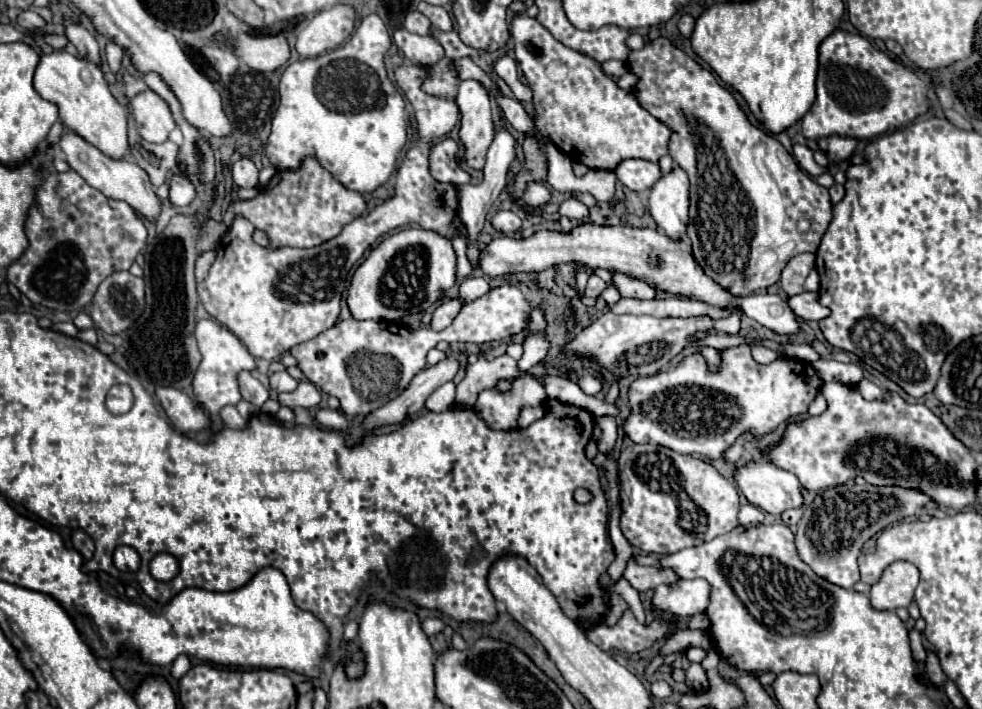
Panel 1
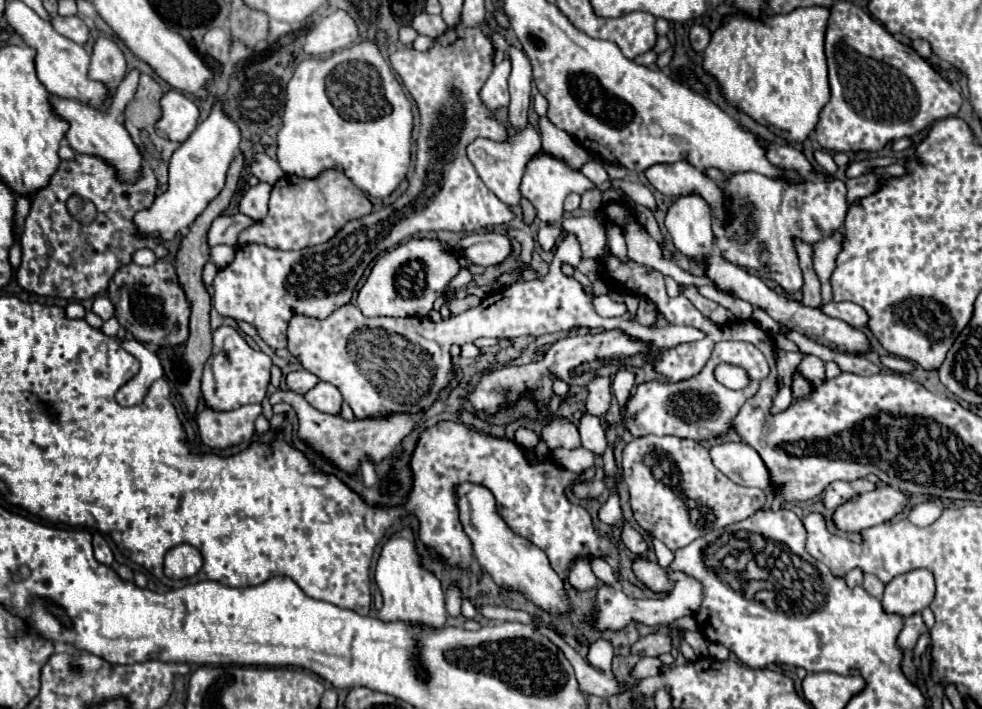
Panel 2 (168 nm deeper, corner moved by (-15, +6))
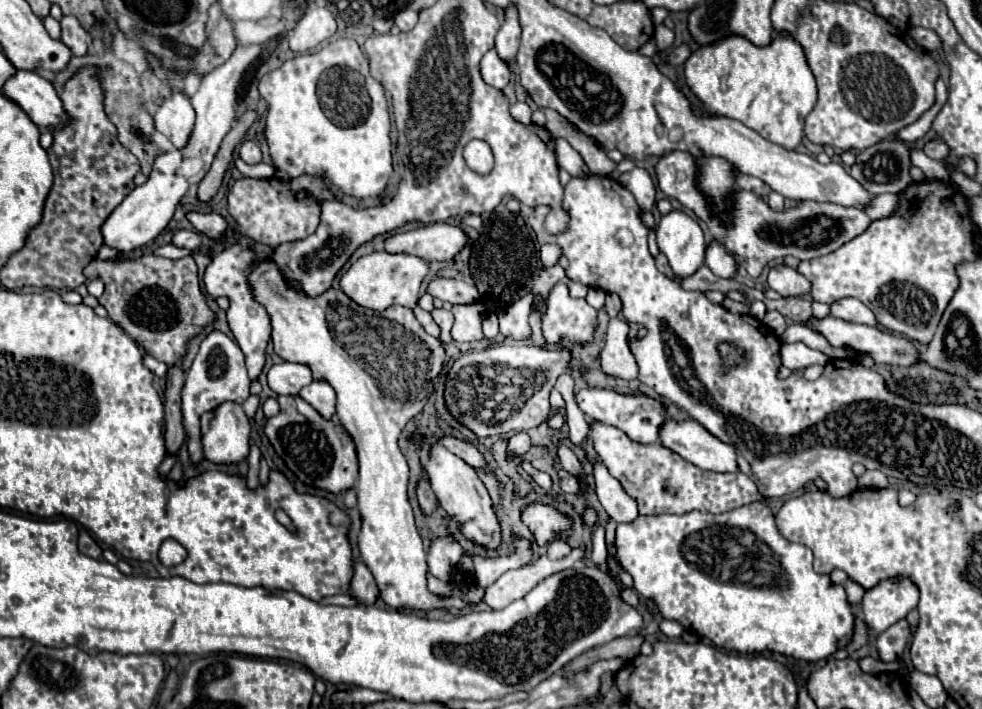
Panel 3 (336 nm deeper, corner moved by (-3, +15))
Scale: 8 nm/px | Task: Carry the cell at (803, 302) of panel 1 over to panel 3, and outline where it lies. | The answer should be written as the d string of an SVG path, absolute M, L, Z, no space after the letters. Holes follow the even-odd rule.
M842 298L842 300L834 302L830 306L830 314L840 318L840 320L846 320L846 322L868 324L868 326L878 324L874 312L868 306L864 306L860 300L856 300L856 298Z

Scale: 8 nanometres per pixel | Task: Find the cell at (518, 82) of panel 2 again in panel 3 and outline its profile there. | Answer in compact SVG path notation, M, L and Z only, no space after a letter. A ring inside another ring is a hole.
M510 4L504 10L504 24L496 34L496 50L500 58L504 58L508 64L514 62L516 52L520 44L520 24L518 24L518 10L514 4Z

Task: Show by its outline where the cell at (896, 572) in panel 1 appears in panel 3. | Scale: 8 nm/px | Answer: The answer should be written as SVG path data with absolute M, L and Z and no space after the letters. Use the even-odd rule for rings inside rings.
M908 578L884 580L878 586L866 590L860 608L868 626L870 642L892 624L906 618L906 614L916 608L916 604L918 588Z

